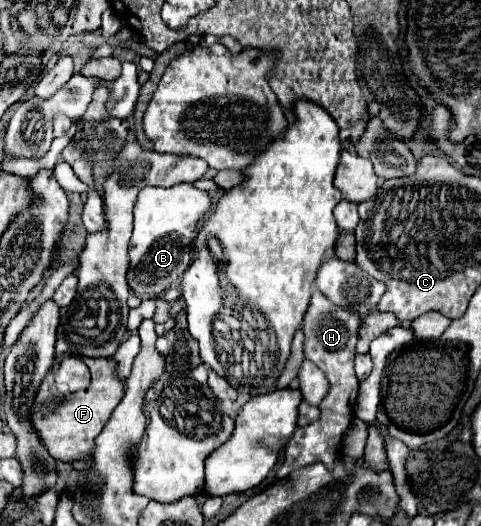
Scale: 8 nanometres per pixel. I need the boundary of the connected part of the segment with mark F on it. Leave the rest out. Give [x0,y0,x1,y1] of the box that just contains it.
[29,357,123,463]

